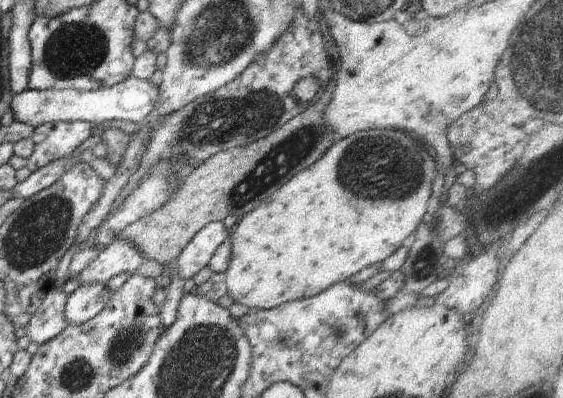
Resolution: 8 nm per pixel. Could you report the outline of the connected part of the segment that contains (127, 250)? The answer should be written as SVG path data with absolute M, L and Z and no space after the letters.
M115 240L106 248L100 249L100 254L77 275L80 285L86 283L107 284L111 277L120 273L135 273L145 257L130 241Z

